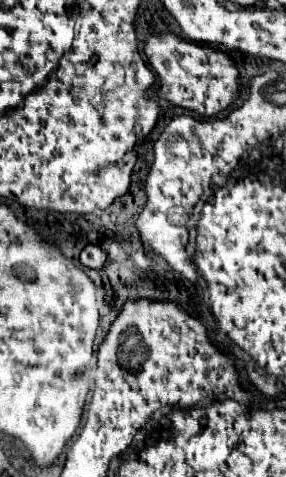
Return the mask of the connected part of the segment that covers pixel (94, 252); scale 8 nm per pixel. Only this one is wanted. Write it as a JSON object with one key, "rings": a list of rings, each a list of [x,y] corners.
{"rings":[[[87,244],[81,252],[81,264],[87,268],[101,268],[107,260],[107,252],[97,244]]]}

